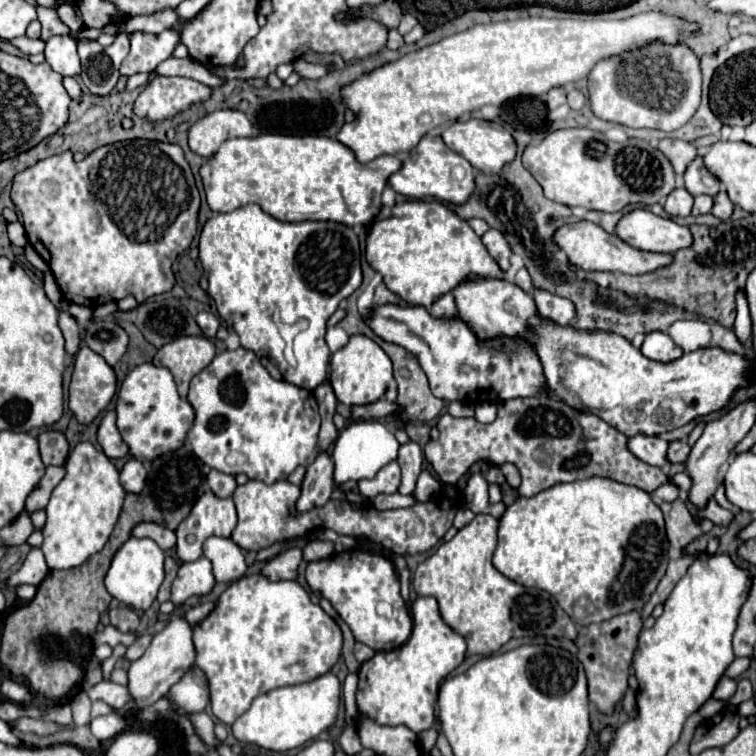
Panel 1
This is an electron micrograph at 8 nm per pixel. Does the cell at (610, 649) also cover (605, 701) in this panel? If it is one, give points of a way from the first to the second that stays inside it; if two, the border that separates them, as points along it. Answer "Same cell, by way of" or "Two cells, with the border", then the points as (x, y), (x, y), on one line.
Same cell, by way of (618, 676)

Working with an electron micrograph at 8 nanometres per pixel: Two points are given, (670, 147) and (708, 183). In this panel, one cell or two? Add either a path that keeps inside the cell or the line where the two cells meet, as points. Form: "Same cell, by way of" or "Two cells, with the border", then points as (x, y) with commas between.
Two cells, with the border (681, 180), (684, 175), (684, 172), (686, 171), (686, 168), (688, 167), (688, 164), (691, 164), (692, 160), (694, 160), (694, 158), (698, 155)

